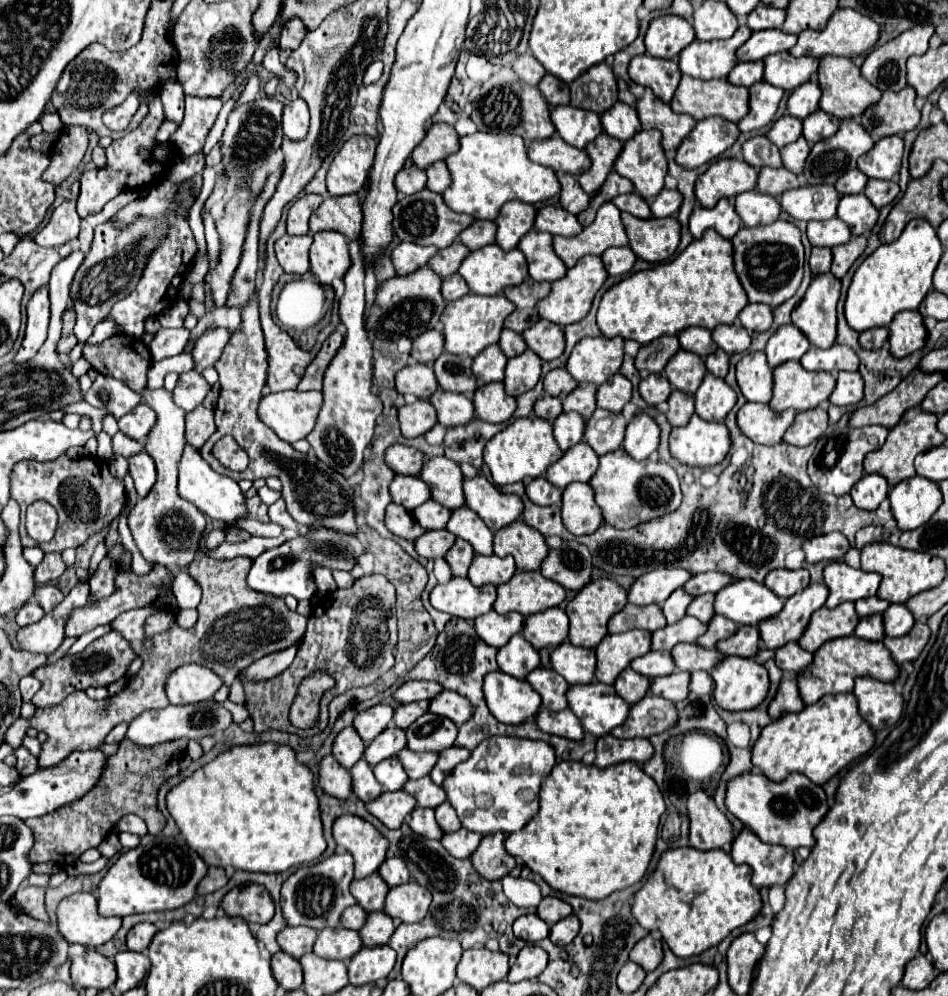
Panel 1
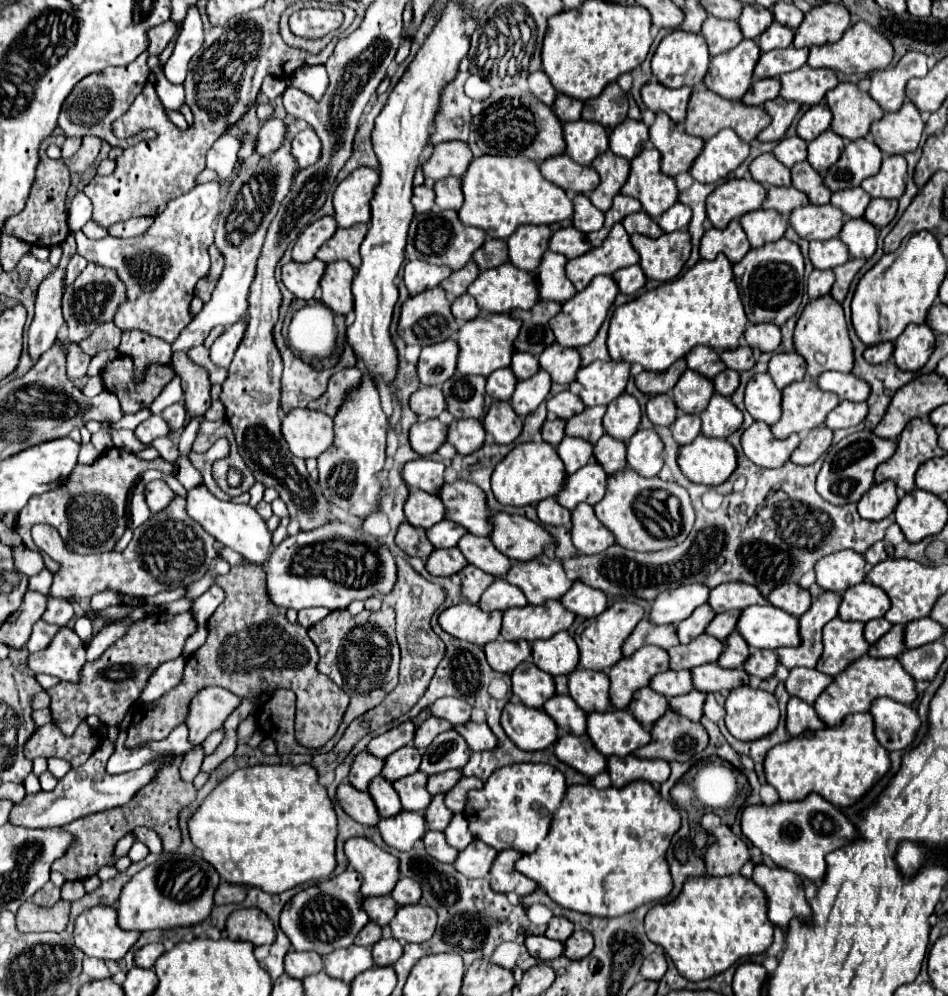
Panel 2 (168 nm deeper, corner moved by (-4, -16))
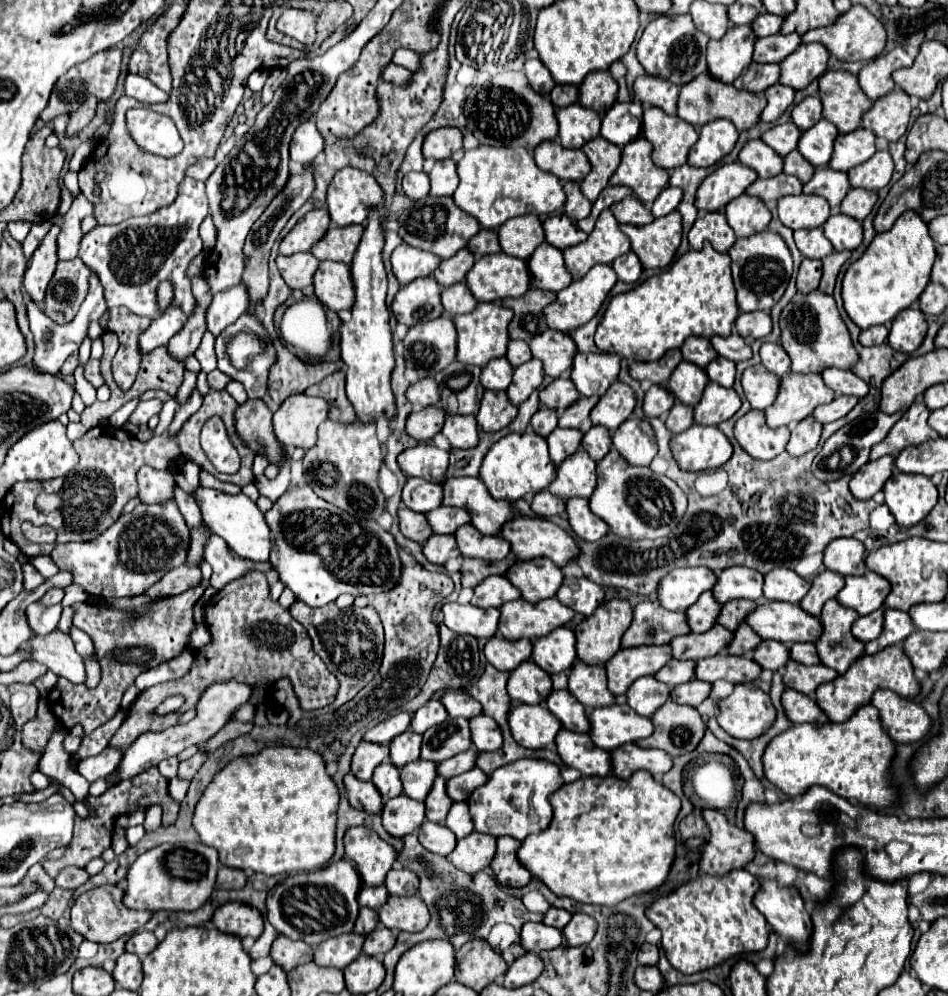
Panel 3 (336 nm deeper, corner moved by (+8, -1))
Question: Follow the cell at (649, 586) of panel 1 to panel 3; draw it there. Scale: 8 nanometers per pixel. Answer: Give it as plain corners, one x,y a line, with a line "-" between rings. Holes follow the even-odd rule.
684,567
684,569
674,569
672,573
668,573
668,577
664,577
660,581
658,587
658,599
662,603
662,607
670,609
670,611
686,611
688,605
694,605
700,597
700,593
710,591
712,585
716,585
716,573
708,567

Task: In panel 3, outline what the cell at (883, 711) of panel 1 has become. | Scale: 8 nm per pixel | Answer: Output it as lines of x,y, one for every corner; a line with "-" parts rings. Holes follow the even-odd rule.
886,689
876,691
872,697
872,705
880,711
884,731
896,743
920,741
932,729
932,719
920,705
892,691
886,691

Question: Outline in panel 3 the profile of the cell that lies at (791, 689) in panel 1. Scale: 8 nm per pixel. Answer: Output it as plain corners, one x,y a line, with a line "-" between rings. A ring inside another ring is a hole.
786,689
782,695
782,705
788,715
788,719
796,723
828,723
830,719
826,713
818,707
818,703
804,693
798,693
794,689

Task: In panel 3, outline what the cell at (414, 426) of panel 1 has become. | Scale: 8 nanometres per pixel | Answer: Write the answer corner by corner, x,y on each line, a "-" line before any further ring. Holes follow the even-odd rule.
424,407
418,413
410,413
406,421
406,433
418,441
430,441
436,433
440,433
444,425
446,413
440,407

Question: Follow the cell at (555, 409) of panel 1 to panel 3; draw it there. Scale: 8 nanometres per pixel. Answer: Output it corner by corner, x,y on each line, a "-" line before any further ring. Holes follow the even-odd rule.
542,407
538,413
534,413
534,417
532,417
532,429
540,437
548,437
556,427
558,427
558,413
556,411
552,411
548,407

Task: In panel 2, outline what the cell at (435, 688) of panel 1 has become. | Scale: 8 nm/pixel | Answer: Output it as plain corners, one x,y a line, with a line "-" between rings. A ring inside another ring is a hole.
438,698
432,706
428,706
430,714
436,718
444,718
450,724
464,724
470,720
472,706
460,698

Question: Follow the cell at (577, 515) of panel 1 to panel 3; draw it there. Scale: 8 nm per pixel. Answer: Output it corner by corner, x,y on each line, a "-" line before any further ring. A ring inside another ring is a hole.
582,497
568,499
566,513
574,533
584,541
598,541
608,533
608,525
590,511
588,499
582,499

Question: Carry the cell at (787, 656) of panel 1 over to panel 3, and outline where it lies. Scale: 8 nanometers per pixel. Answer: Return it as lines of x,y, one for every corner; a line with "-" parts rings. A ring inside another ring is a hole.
788,661
784,683
786,683
786,687
790,687
794,691
814,695
822,683
834,681
836,677
838,677
838,673
834,669
828,669
826,665
808,667
808,665
800,665
796,661

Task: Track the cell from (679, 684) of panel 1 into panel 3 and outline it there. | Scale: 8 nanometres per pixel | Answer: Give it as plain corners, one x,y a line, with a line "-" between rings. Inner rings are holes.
692,679
686,685
678,685
676,689
672,689
672,701
680,703
680,705
690,705
690,707
698,707
712,691
712,685
706,681
698,681

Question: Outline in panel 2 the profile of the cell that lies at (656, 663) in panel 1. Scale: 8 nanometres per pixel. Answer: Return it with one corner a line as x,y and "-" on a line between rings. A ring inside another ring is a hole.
668,670
668,672
662,672
660,676
652,676
652,684
650,688
666,698
674,698
678,694
686,694
692,690
692,676
690,672
684,672
684,670

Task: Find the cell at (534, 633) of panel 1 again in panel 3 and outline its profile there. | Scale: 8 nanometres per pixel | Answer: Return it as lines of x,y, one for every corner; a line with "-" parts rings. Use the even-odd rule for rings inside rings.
566,627
554,629
552,633
534,641
532,661
550,675
568,671
576,663
574,645
576,645
576,639
570,629

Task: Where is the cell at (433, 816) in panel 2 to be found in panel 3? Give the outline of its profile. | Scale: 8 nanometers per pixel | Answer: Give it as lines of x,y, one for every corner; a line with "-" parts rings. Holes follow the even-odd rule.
438,777
434,781
432,791
426,797
426,819
432,823
444,823
448,809
452,807
452,799
446,793
446,779

